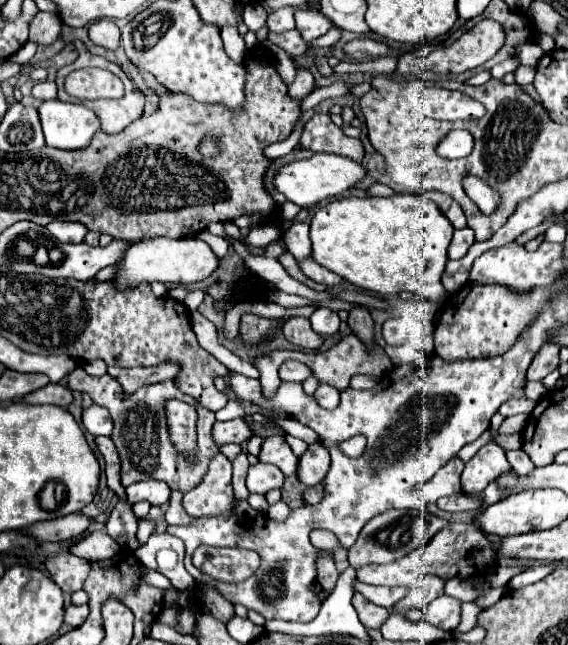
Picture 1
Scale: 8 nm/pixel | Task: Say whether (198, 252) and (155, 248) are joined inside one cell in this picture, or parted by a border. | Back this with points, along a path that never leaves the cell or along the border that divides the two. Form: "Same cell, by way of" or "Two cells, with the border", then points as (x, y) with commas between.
Same cell, by way of (177, 251)

